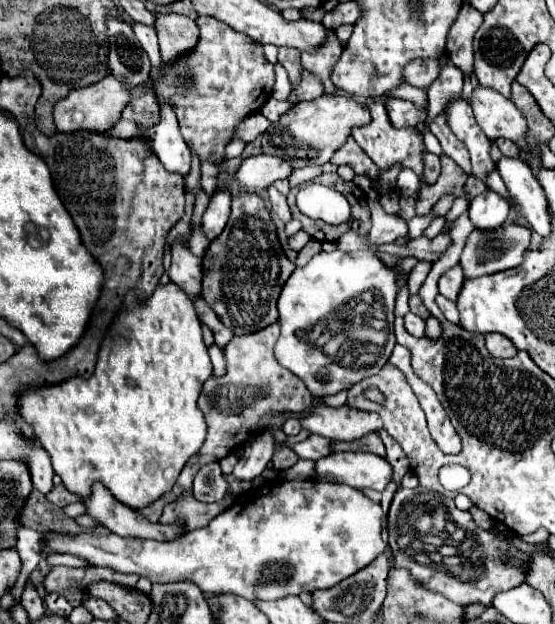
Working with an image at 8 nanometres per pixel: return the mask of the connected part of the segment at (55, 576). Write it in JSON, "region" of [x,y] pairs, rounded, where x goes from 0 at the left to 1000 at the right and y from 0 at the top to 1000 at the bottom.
{"region":[[[97,907],[79,926],[79,942],[83,942],[83,949],[112,952],[130,971],[141,971],[148,965],[151,939],[159,939],[166,933],[184,933],[184,929],[241,942],[249,933],[249,923],[216,920],[209,913],[177,910],[177,907],[151,907],[151,910]]]}

